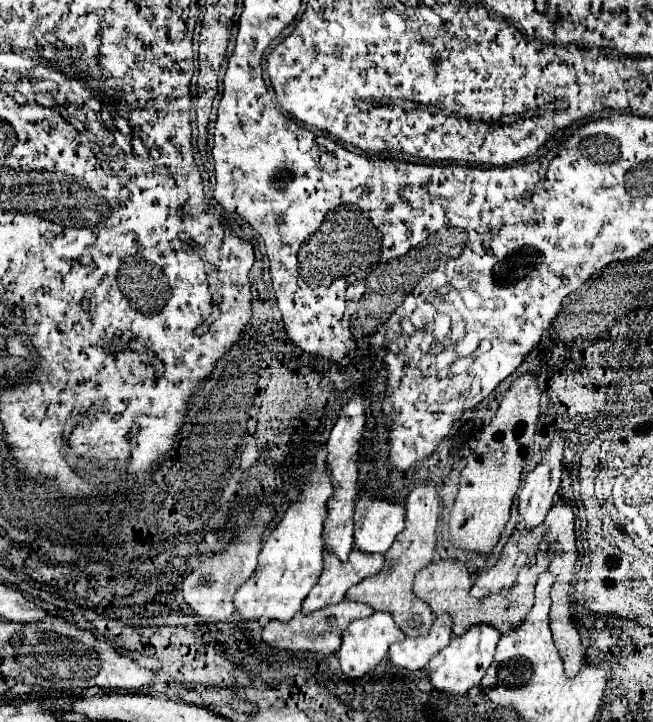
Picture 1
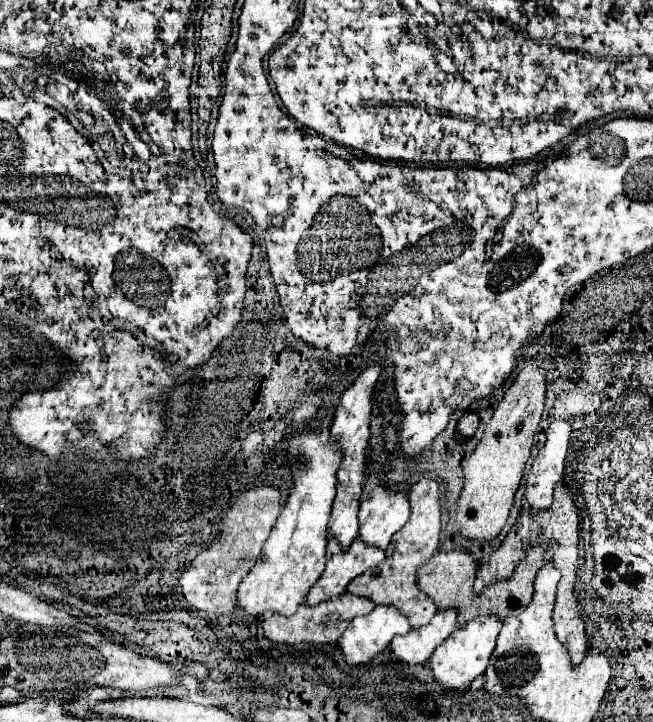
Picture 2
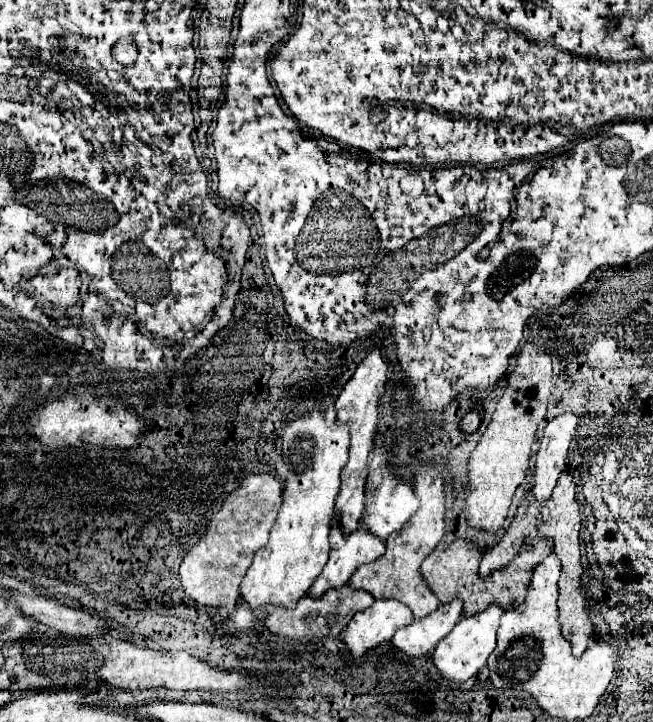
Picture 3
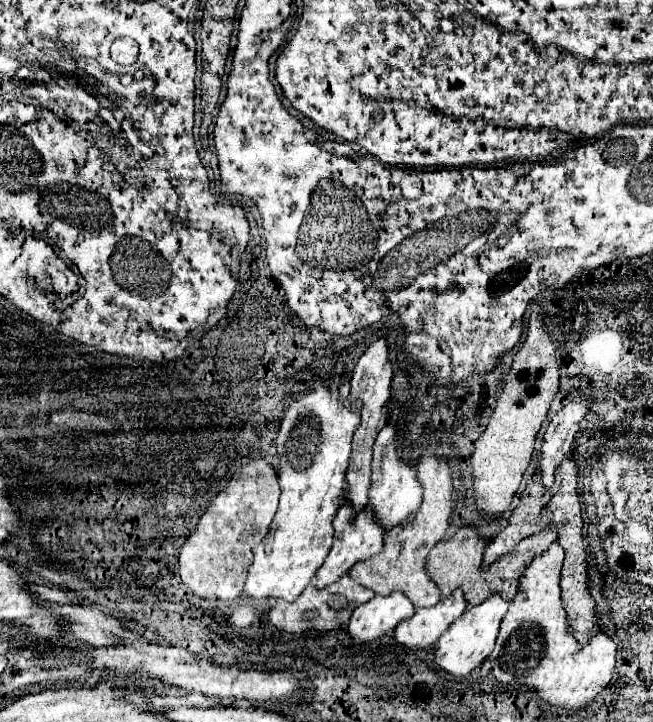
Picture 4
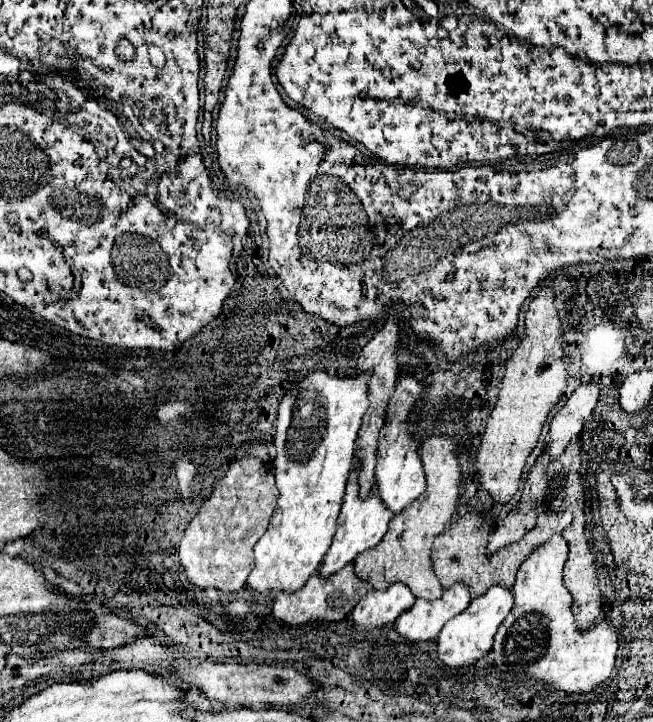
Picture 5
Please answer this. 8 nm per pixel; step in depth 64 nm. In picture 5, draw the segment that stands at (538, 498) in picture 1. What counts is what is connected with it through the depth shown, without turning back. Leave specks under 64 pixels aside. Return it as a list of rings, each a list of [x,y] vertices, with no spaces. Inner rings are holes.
[[[598,384],[580,386],[564,404],[564,408],[552,418],[548,432],[548,452],[552,458],[560,456],[566,444],[582,432],[584,422],[592,416],[592,410],[598,402],[600,388]]]

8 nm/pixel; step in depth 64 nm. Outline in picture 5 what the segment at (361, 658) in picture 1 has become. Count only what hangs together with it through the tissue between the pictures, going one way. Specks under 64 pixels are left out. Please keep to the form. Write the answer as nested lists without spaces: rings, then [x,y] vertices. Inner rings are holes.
[[[392,584],[386,590],[370,590],[352,610],[352,620],[362,630],[372,630],[394,622],[414,604],[412,590],[406,584]]]

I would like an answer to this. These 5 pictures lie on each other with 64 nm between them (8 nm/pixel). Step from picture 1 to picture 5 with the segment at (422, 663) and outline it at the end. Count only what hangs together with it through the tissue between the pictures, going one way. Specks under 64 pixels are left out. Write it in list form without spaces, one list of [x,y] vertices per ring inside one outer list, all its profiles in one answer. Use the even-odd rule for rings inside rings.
[[[466,584],[446,588],[440,600],[416,600],[408,612],[396,620],[396,630],[408,640],[436,640],[442,626],[468,608],[472,594]]]

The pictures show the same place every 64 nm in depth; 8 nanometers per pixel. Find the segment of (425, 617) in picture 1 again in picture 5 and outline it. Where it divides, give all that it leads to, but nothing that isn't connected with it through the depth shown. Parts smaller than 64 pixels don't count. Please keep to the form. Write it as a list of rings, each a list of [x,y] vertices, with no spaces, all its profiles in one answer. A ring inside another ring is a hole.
[[[434,434],[428,440],[422,442],[422,462],[426,470],[426,492],[420,496],[420,500],[414,500],[400,516],[394,516],[390,520],[388,532],[384,534],[384,540],[376,548],[370,548],[368,552],[362,552],[354,560],[354,570],[360,578],[368,580],[374,588],[386,588],[392,582],[404,582],[414,596],[434,600],[442,596],[442,584],[436,580],[436,574],[432,572],[432,542],[434,538],[446,530],[452,514],[456,512],[456,504],[460,498],[460,454],[462,446],[456,436],[450,434]]]

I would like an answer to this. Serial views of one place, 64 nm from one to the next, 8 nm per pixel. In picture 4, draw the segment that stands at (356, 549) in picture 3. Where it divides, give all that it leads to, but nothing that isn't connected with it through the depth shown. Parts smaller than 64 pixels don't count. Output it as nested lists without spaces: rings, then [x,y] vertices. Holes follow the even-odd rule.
[[[342,504],[336,518],[334,518],[334,544],[332,550],[328,552],[322,568],[318,570],[316,578],[312,580],[314,586],[324,588],[332,582],[336,582],[342,574],[350,572],[350,568],[358,562],[358,560],[366,560],[368,556],[380,552],[382,542],[384,542],[384,528],[380,528],[380,524],[376,524],[376,520],[372,520],[372,512],[368,510],[360,510],[360,512],[352,512],[352,504]]]

